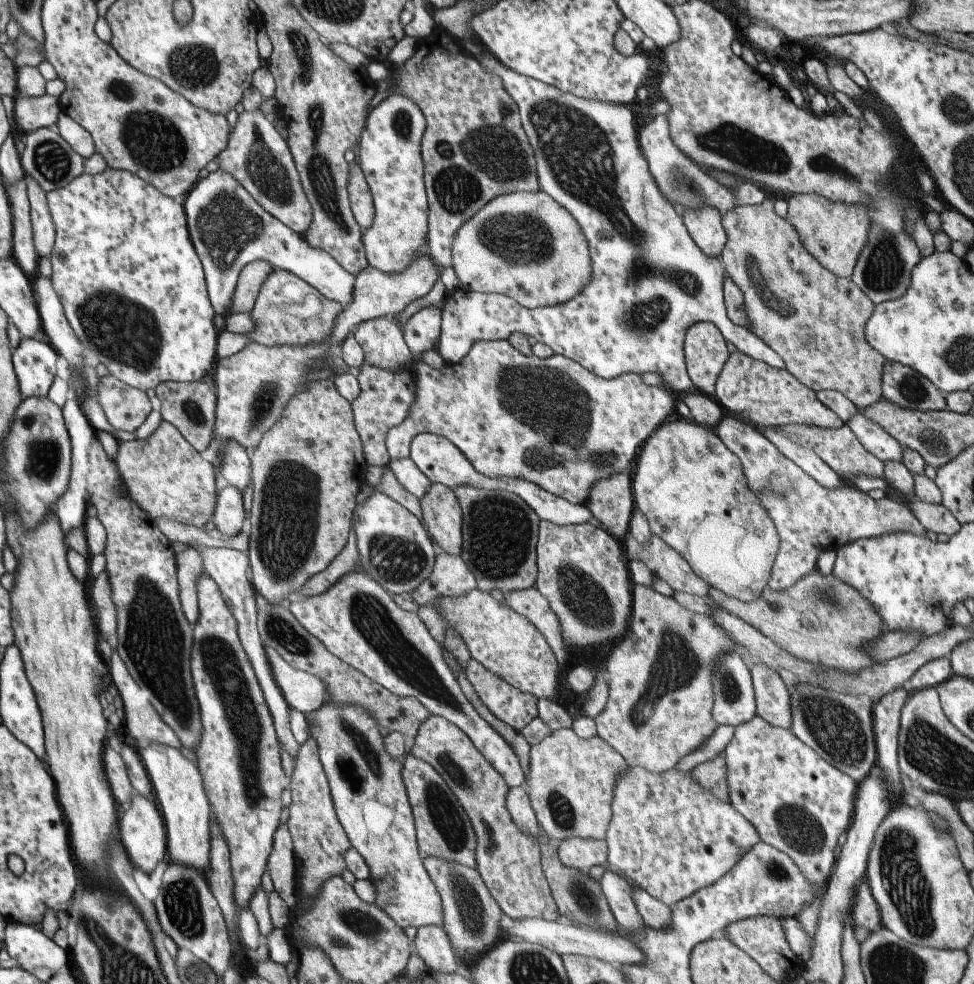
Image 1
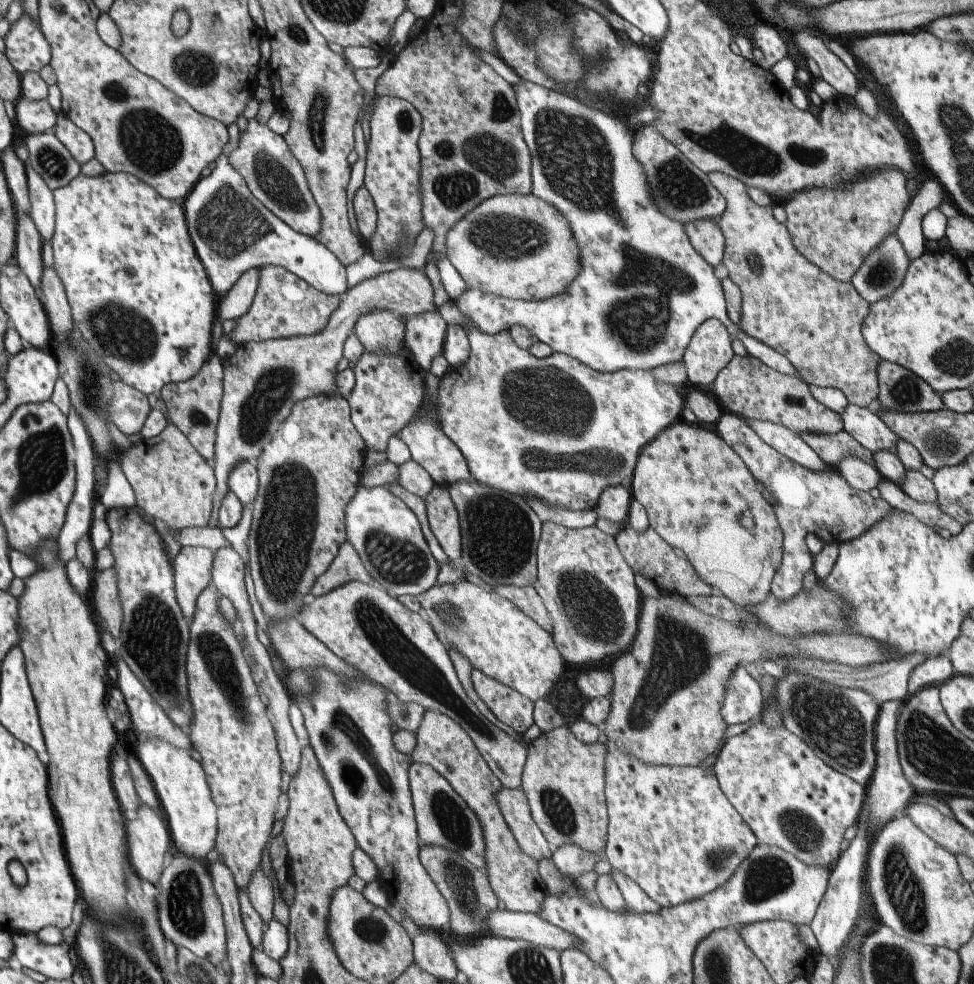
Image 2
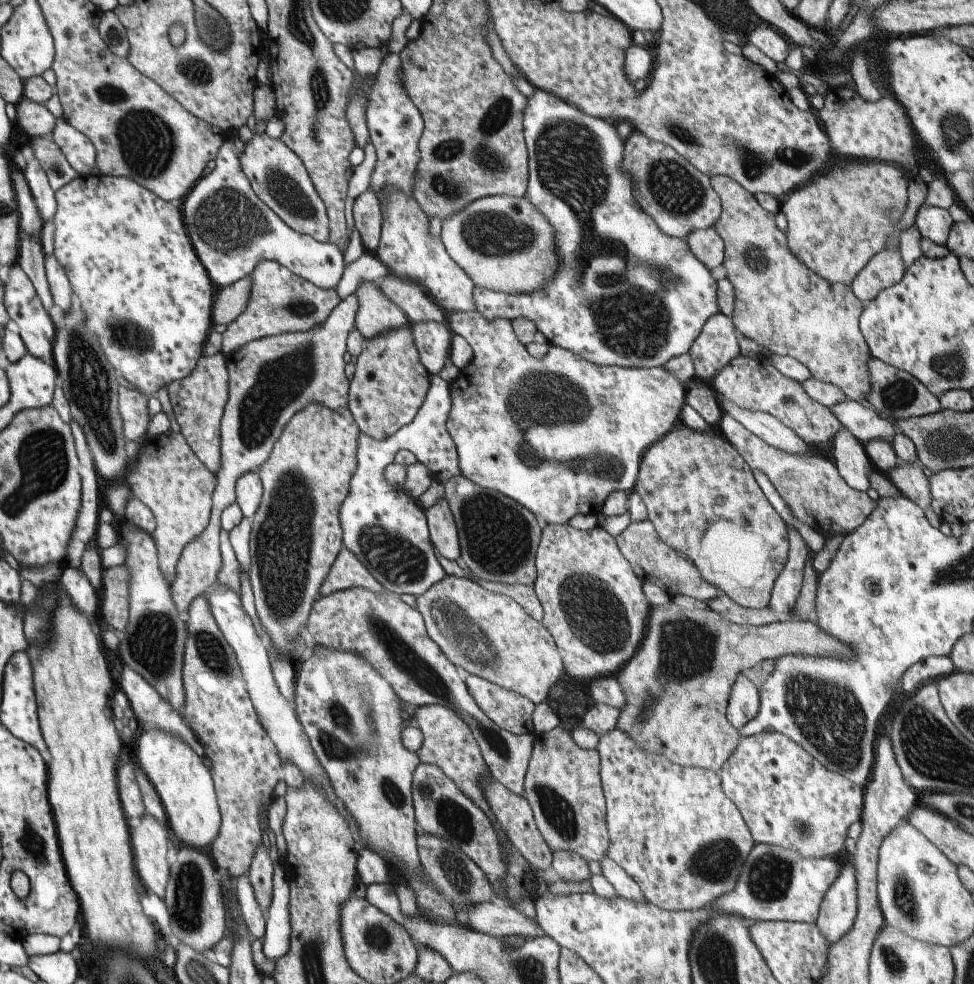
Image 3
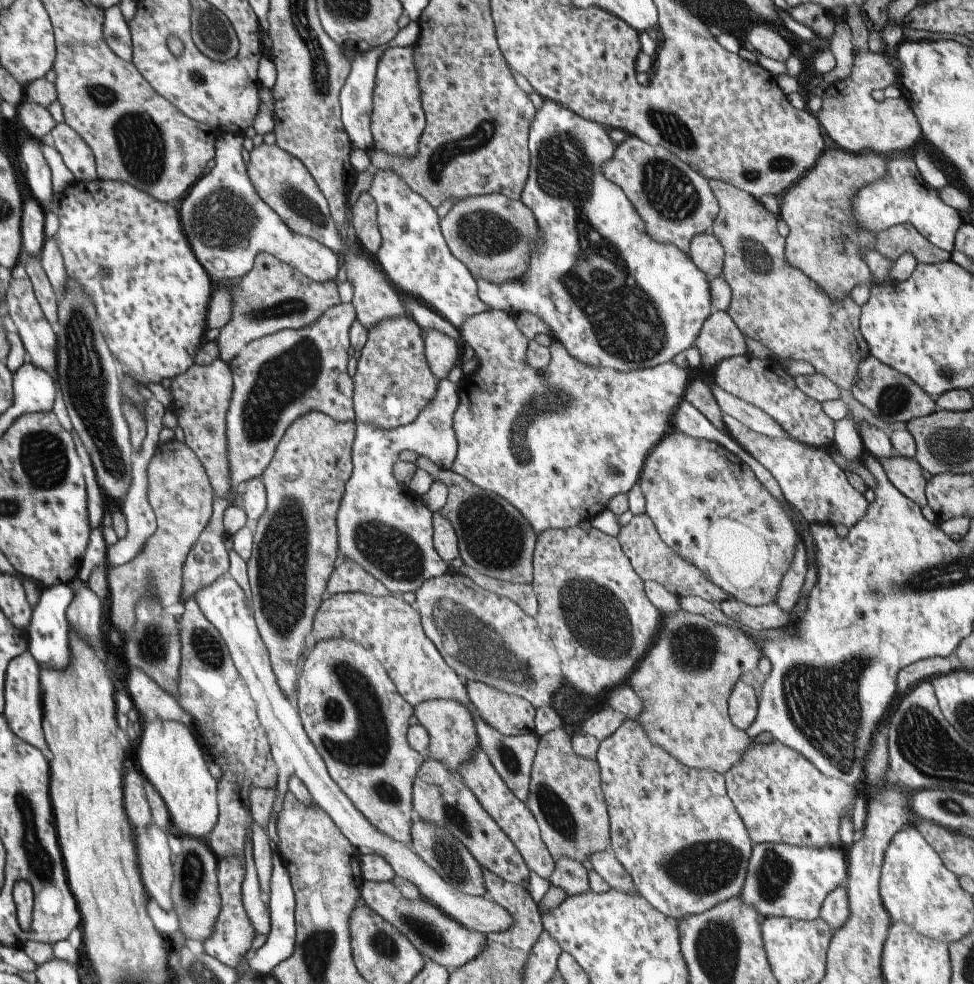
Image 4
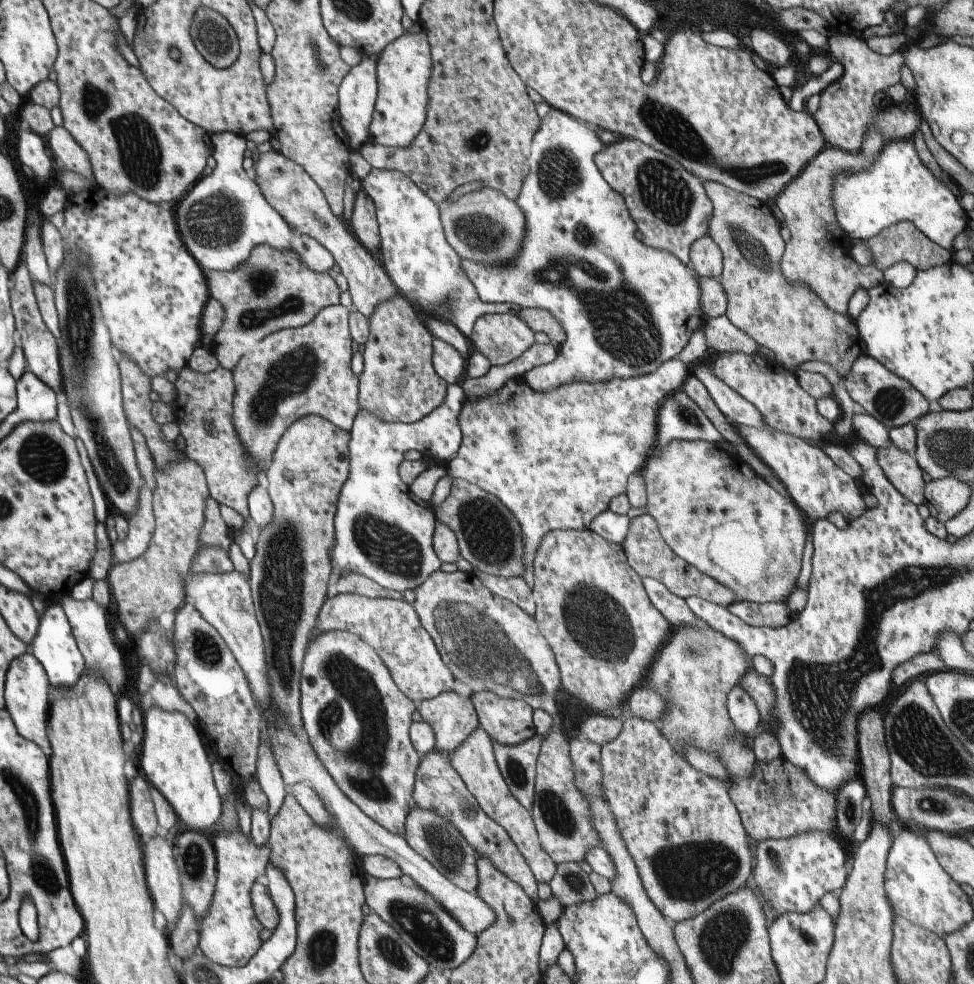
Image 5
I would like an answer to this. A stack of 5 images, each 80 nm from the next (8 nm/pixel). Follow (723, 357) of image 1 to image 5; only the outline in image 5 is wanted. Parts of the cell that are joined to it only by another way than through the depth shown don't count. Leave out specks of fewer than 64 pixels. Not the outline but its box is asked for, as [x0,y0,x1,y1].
[699,314,758,355]

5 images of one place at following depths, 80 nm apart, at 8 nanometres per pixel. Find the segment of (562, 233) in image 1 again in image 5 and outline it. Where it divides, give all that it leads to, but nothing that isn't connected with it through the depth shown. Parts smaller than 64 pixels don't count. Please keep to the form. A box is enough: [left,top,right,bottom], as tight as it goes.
[438,187,526,267]

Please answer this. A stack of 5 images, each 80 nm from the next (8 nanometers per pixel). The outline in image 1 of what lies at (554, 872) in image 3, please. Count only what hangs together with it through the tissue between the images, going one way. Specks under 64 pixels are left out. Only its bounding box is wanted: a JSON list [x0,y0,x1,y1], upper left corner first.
[557,837,607,873]

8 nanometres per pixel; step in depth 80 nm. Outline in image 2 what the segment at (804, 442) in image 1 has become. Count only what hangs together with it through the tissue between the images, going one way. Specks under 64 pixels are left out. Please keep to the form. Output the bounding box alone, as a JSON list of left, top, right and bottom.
[801,429,875,470]

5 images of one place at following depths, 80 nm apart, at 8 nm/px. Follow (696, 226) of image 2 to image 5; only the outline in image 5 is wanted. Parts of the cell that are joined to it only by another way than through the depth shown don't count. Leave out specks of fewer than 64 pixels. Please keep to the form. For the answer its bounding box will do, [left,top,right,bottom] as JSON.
[688,235,722,278]

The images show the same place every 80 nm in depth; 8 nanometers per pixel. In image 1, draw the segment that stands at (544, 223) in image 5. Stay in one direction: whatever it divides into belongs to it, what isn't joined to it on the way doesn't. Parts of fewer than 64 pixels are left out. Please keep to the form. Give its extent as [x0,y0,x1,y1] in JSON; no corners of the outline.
[435,47,784,392]

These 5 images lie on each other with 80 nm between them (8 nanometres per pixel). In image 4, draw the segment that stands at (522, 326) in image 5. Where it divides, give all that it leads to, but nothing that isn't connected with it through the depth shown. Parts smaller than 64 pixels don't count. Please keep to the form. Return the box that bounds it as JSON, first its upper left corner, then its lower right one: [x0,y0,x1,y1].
[450,309,687,536]

